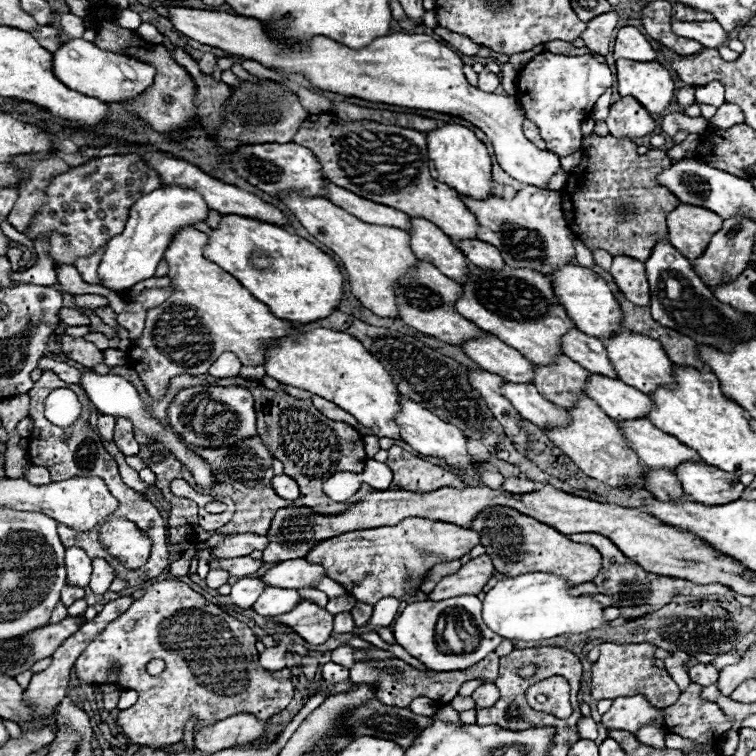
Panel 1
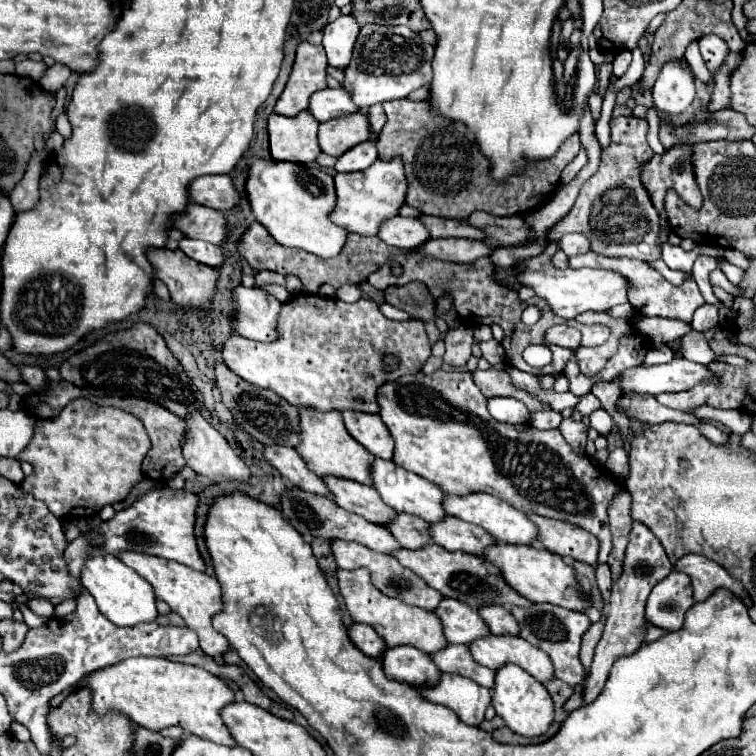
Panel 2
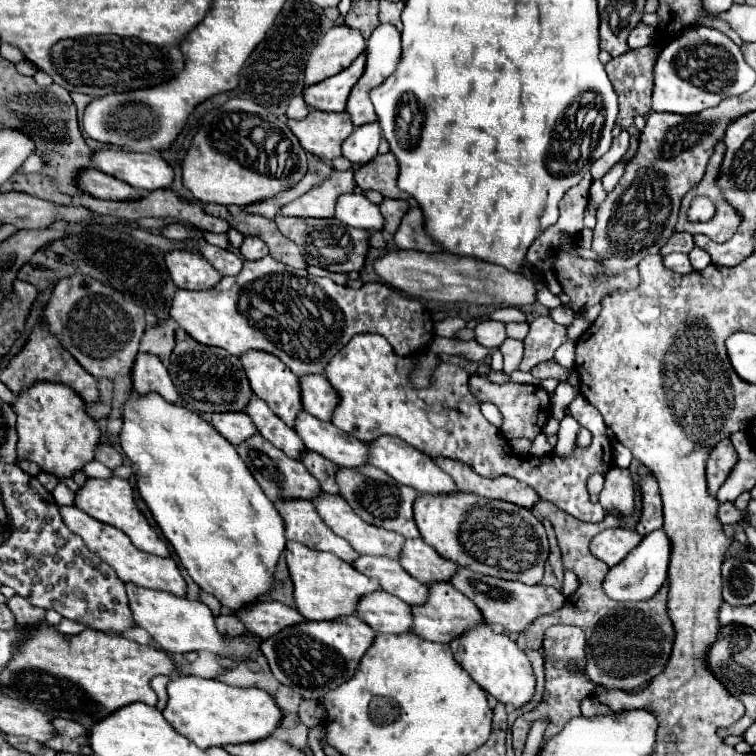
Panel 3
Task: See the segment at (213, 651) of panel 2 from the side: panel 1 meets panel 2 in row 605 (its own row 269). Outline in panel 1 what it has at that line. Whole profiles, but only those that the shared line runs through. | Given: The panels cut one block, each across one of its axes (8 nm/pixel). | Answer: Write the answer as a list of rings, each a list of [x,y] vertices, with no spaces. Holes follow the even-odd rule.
[[[184,226],[172,236],[164,252],[164,260],[168,264],[166,276],[170,278],[170,286],[174,286],[174,292],[166,302],[146,312],[144,334],[140,342],[132,344],[132,348],[128,350],[128,364],[138,372],[152,398],[162,398],[168,390],[168,380],[178,374],[206,374],[210,364],[214,364],[214,360],[218,360],[222,352],[234,352],[244,366],[260,366],[264,358],[262,344],[266,344],[266,340],[270,342],[294,332],[288,320],[276,318],[268,310],[268,306],[258,302],[238,280],[234,280],[234,276],[202,256],[202,248],[206,246],[206,242],[206,234],[192,226]]]

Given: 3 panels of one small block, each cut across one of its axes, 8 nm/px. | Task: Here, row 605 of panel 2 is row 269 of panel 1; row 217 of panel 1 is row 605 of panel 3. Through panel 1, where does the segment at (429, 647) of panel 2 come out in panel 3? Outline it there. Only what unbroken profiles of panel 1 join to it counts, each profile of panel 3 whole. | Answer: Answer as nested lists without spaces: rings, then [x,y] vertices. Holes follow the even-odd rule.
[[[294,540],[286,542],[286,564],[288,564],[290,580],[294,584],[296,610],[306,620],[334,620],[340,616],[354,614],[356,602],[362,594],[380,590],[376,580],[366,578],[352,564],[338,560],[338,556],[330,552],[318,552],[318,550],[306,548]]]

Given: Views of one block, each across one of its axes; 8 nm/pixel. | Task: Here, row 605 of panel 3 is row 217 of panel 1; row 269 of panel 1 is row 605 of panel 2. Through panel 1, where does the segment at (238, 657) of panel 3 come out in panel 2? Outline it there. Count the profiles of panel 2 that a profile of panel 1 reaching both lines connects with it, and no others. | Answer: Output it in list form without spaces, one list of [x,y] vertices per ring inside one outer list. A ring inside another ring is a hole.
[[[94,554],[86,562],[80,578],[84,588],[94,596],[100,612],[116,626],[134,626],[134,624],[142,624],[158,618],[152,586],[142,576],[138,576],[132,568],[122,564],[116,556]]]

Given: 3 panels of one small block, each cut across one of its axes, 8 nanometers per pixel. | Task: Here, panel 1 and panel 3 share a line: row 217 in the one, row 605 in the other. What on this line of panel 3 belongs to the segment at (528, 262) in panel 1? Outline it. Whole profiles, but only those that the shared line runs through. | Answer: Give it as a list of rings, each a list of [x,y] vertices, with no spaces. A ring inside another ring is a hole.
[[[458,568],[458,572],[450,578],[450,584],[476,604],[482,616],[486,616],[488,624],[502,624],[506,630],[512,630],[512,632],[524,632],[532,620],[544,614],[552,614],[554,610],[562,608],[566,602],[564,594],[552,586],[542,586],[542,584],[526,586],[522,582],[482,576],[478,572],[470,572],[468,568]]]

